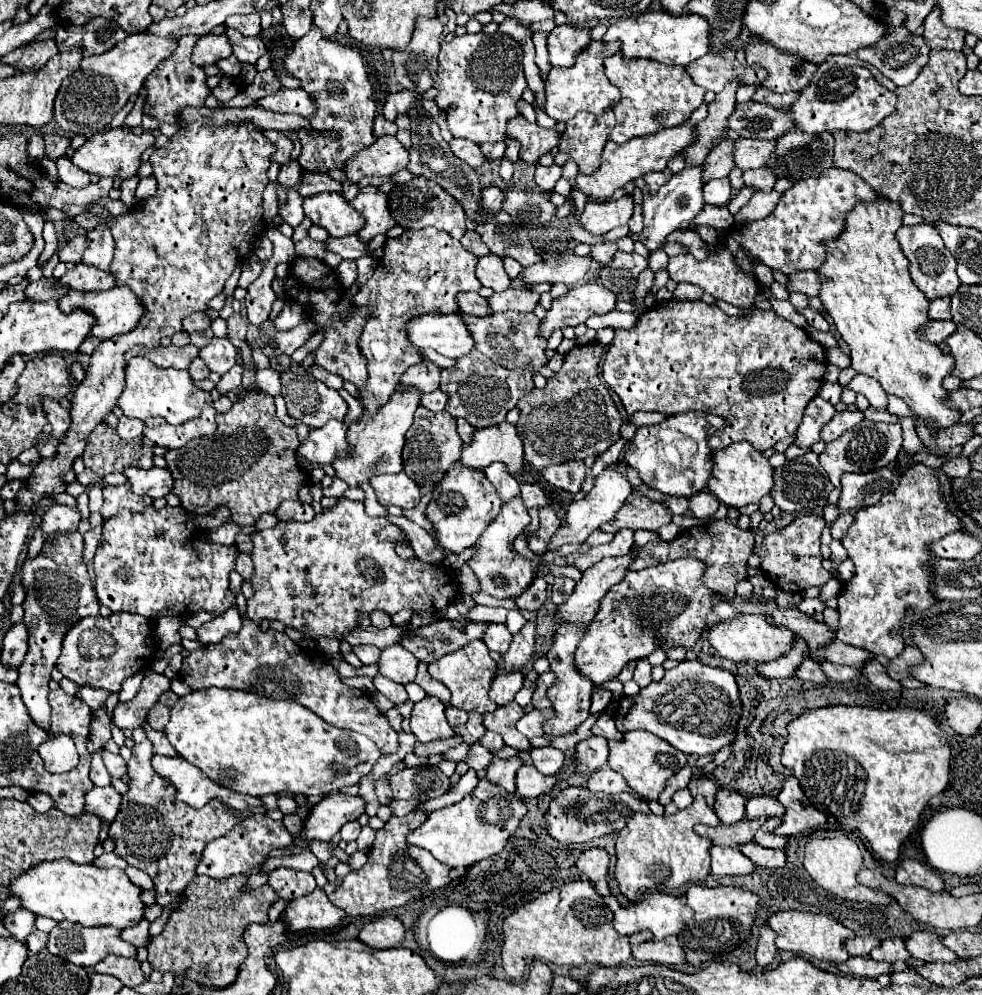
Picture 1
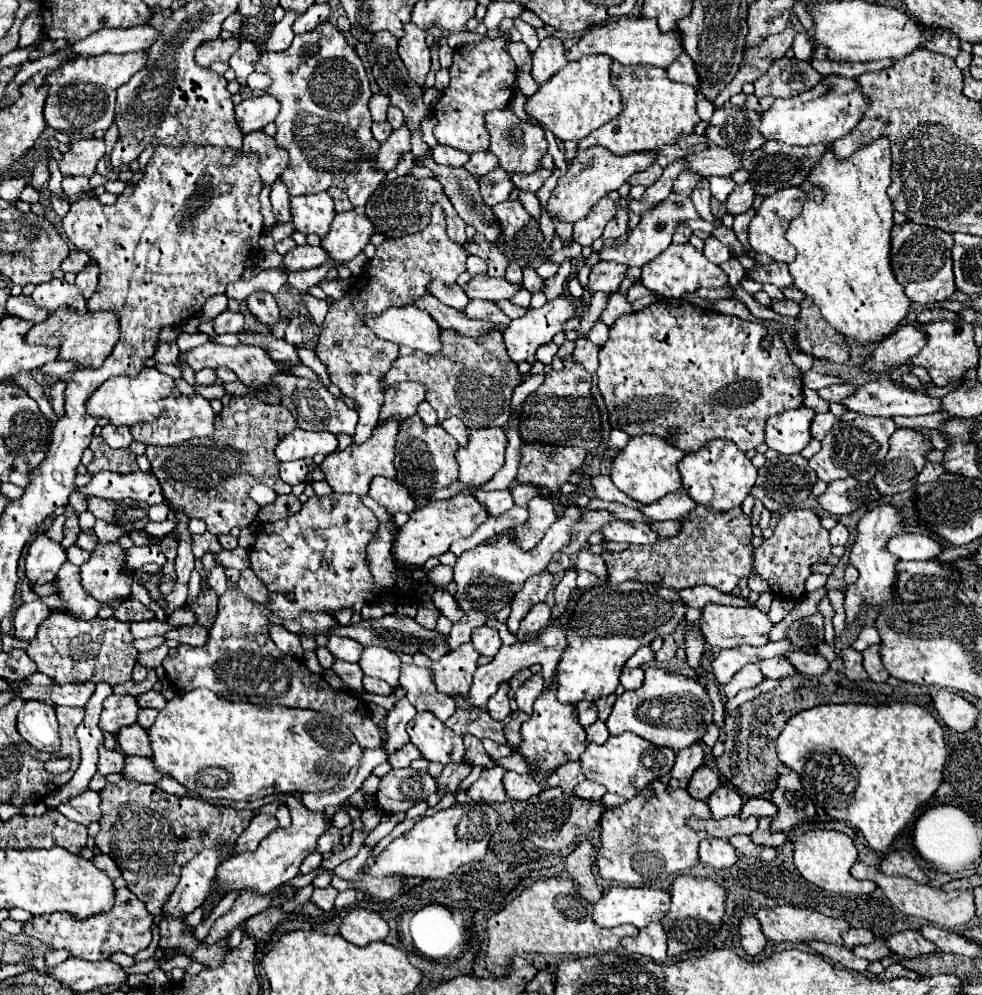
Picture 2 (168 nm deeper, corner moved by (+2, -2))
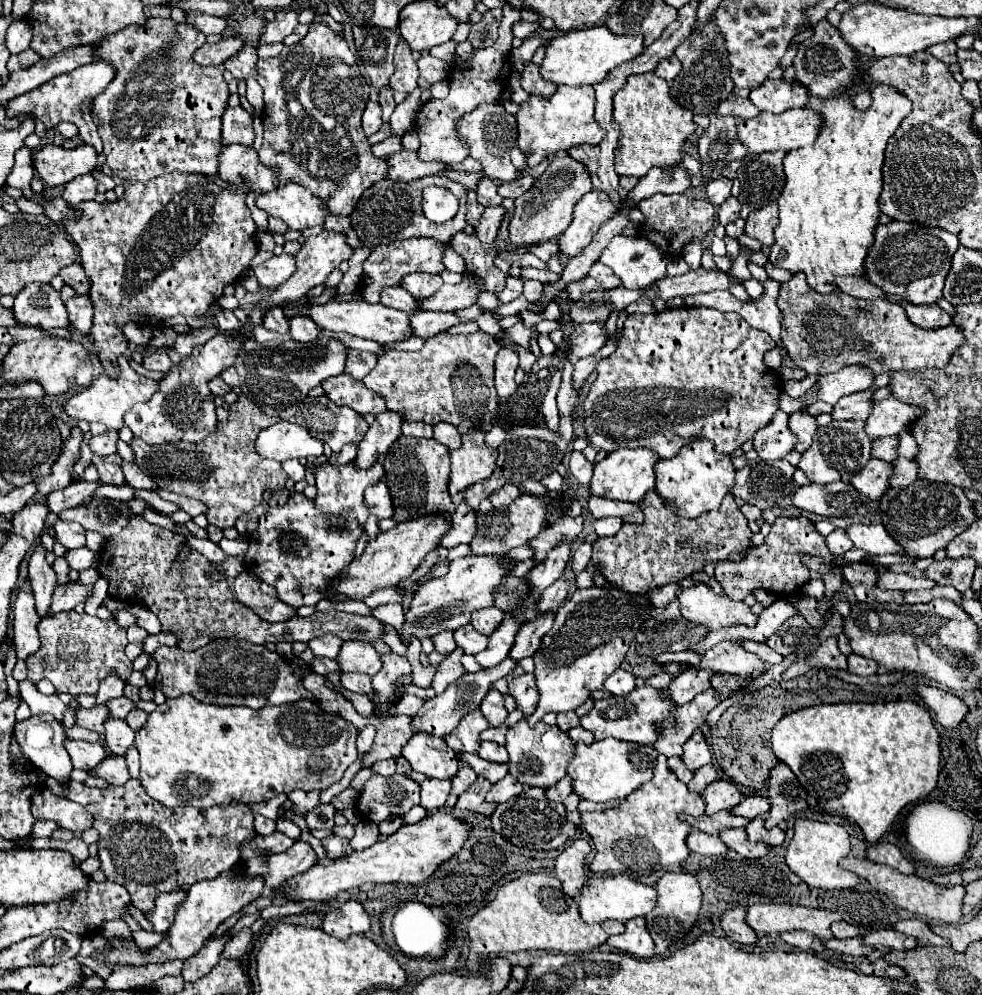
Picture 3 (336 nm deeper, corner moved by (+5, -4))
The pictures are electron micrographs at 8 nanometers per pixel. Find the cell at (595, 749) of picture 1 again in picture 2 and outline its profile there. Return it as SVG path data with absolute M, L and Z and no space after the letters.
M572 762L568 764L568 770L562 770L562 766L556 770L556 774L560 776L560 788L564 794L572 792L582 780L584 780L584 774L580 772L580 764L578 762Z

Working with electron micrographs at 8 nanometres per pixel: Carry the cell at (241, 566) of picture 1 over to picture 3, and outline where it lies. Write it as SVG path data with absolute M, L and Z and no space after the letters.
M189 538L187 540L197 552L201 552L211 564L217 564L217 566L221 566L229 556L221 550L221 546L219 544L215 544L215 542L211 542L211 540L197 540L197 538Z

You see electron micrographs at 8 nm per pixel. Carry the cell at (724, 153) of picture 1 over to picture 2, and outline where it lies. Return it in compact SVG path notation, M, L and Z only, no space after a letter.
M684 170L676 180L674 180L674 184L672 184L672 192L678 192L678 194L692 194L692 190L694 190L694 186L698 184L698 180L700 180L700 174L694 174L694 172L688 172L688 170Z

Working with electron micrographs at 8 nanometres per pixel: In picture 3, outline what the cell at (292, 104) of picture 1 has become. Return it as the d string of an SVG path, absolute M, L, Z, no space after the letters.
M243 106L227 108L223 114L223 144L253 144L253 116Z

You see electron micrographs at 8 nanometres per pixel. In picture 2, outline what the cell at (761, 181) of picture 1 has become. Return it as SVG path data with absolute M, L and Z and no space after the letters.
M738 184L734 188L734 192L728 196L726 200L726 212L736 216L736 214L742 214L746 212L750 206L752 206L752 200L754 200L754 192L752 192L752 186L748 184Z

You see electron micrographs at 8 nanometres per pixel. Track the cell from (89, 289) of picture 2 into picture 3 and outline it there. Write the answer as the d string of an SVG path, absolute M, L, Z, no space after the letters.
M75 294L71 300L65 302L65 306L69 310L71 326L87 334L93 324L93 304L91 304L89 294Z

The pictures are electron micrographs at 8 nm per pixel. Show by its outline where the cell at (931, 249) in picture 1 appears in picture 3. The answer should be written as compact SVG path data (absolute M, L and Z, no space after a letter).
M897 220L887 226L879 224L875 244L865 260L867 278L871 284L883 288L891 302L905 298L911 304L935 304L939 298L943 298L943 282L951 268L951 256L955 254L957 246L957 236L945 232L943 228L925 228Z

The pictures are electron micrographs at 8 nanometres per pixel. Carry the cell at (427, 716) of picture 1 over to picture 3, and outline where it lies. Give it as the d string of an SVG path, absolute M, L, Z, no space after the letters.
M413 734L413 738L403 746L403 756L415 772L429 778L453 778L459 768L457 754L449 750L443 738L433 734Z

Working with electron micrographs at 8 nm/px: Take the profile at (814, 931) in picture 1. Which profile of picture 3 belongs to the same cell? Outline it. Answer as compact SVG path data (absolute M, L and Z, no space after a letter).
M757 904L747 910L747 924L757 934L781 934L789 930L805 930L823 940L831 940L831 924L841 920L837 912L813 910L795 904Z

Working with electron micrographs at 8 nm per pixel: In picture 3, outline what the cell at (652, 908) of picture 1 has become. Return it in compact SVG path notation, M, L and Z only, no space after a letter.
M613 876L613 878L589 878L579 894L579 914L587 924L601 924L605 920L619 920L627 922L629 918L645 916L653 910L657 902L657 892L651 886L639 884L627 876Z

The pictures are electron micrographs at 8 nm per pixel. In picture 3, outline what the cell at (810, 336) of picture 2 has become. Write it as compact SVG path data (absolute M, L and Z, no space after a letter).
M795 274L789 282L781 284L777 304L785 316L783 330L781 330L785 352L793 358L795 366L805 370L807 374L817 374L817 376L837 372L843 366L851 366L851 364L865 364L875 374L889 372L889 370L945 368L953 352L957 352L961 348L961 342L965 340L965 336L961 334L961 328L953 324L945 328L937 328L937 330L923 330L913 326L901 304L893 304L887 300L861 300L843 292L831 294L831 296L817 294L813 288L809 288L803 274Z

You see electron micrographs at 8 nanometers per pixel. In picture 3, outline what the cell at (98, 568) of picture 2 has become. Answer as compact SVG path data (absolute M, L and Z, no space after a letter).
M81 582L59 584L53 592L49 614L73 610L77 604L85 604L91 598L91 594L93 594L93 586L87 586L87 584L81 584Z

